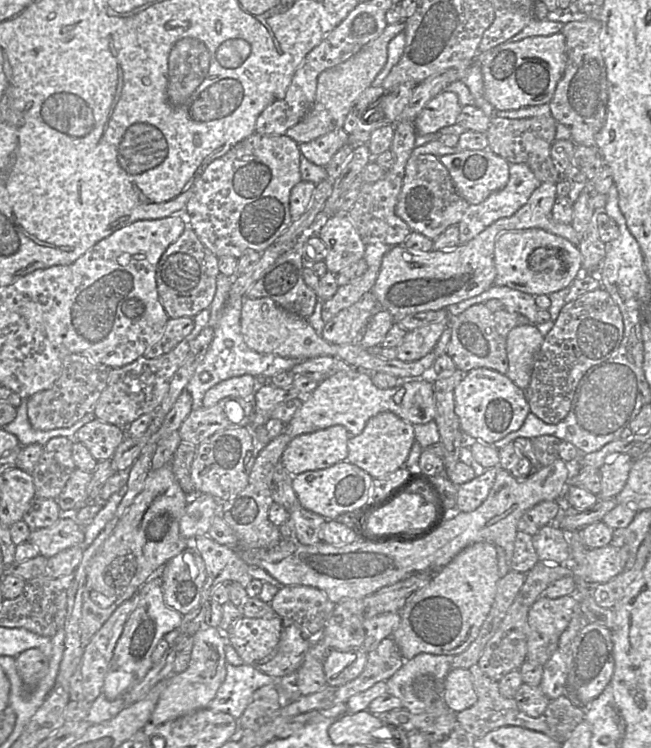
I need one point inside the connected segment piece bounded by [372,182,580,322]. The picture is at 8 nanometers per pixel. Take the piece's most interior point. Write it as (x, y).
(408, 282)

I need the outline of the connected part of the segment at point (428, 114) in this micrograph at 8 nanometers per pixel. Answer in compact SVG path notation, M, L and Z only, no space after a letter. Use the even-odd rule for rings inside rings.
M441 92L426 104L414 122L419 137L455 125L461 110L462 105L454 92Z

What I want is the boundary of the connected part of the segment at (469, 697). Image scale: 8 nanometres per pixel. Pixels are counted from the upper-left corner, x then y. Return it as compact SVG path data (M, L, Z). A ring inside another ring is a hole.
M452 669L444 682L443 700L453 712L461 712L477 702L477 694L469 669Z

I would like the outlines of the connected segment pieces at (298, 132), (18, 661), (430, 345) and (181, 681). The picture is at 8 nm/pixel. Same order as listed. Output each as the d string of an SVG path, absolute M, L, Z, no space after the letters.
M405 20L387 24L384 31L366 44L356 55L322 72L318 77L316 97L312 108L298 124L287 130L286 136L297 144L303 144L341 129L355 102L366 89L371 87L377 75L384 68L388 58L388 44L396 35L403 32L405 27Z
M30 648L15 657L15 664L24 691L30 695L46 676L49 669L49 659L39 649Z
M449 314L445 320L408 331L401 344L396 348L397 359L404 362L413 362L421 359L434 349L448 325Z
M203 624L193 635L193 648L190 653L188 667L183 672L173 673L168 678L167 685L161 692L151 714L150 722L152 724L160 725L198 709L207 708L226 677L226 644L226 635L219 628Z

